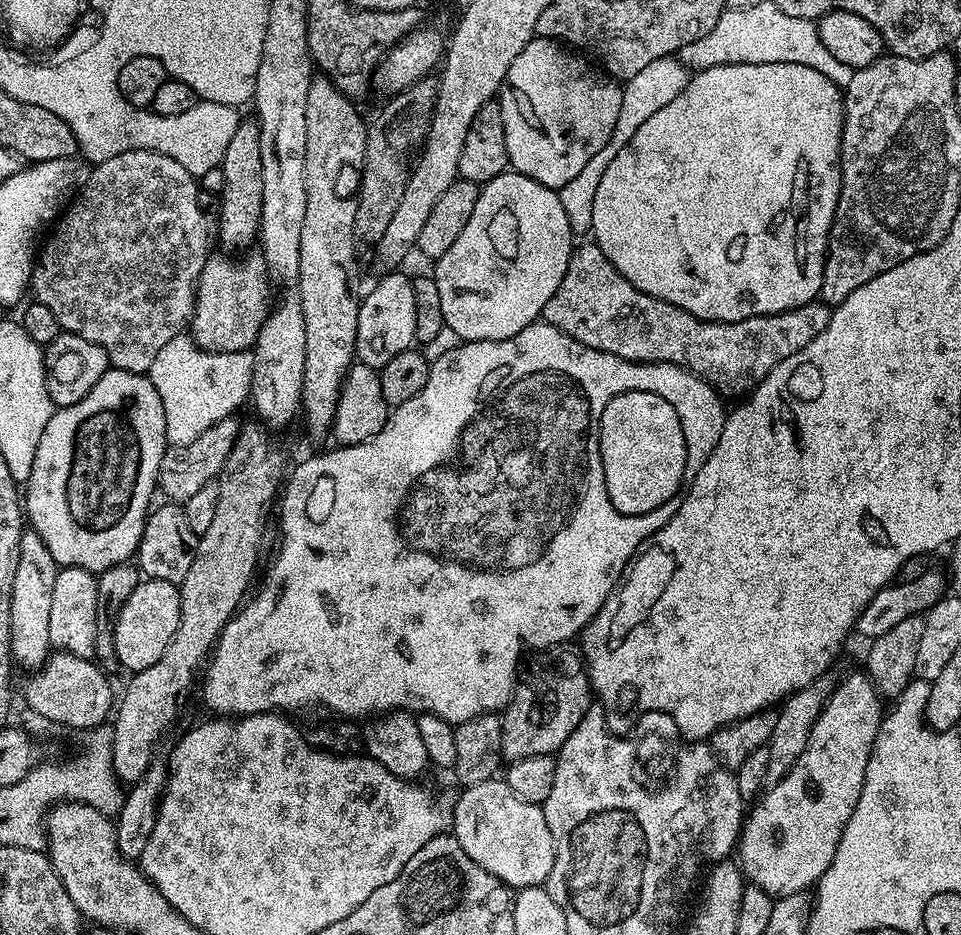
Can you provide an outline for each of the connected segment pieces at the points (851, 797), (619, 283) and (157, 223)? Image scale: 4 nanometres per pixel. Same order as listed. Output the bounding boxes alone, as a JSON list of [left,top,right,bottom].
[[738,671,885,898],[543,242,832,397],[30,150,210,373]]

